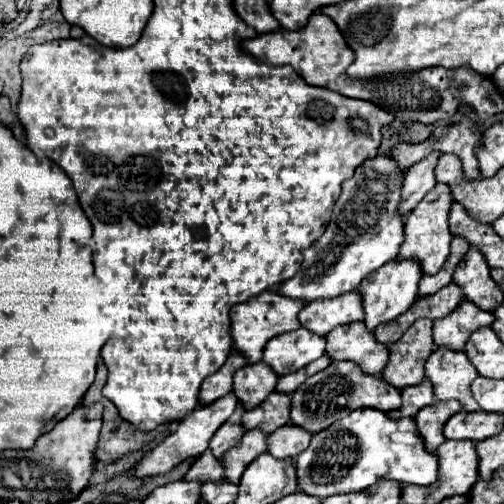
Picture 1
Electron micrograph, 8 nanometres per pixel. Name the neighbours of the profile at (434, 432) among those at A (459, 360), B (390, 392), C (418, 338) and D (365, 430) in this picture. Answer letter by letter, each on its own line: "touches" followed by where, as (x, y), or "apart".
A: touches (451, 399)
B: apart
C: apart
D: touches (422, 437)

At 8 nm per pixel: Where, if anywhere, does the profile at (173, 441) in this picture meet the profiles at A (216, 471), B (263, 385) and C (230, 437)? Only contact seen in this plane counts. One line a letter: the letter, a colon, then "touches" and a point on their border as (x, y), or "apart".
A: touches (201, 453)
B: touches (235, 395)
C: touches (222, 424)

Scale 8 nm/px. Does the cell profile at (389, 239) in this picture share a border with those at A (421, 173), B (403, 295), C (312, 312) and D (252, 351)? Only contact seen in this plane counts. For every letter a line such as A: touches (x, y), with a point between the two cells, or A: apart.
A: touches (400, 196)
B: touches (374, 270)
C: touches (331, 297)
D: touches (290, 297)

